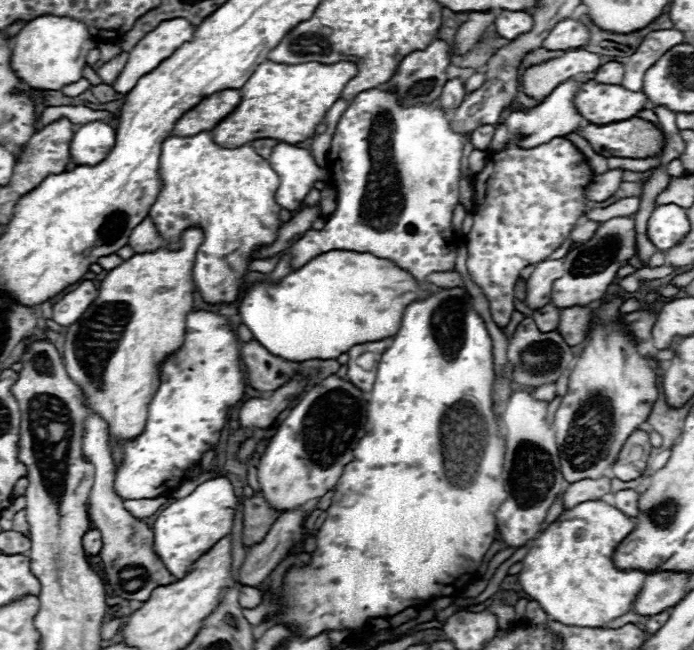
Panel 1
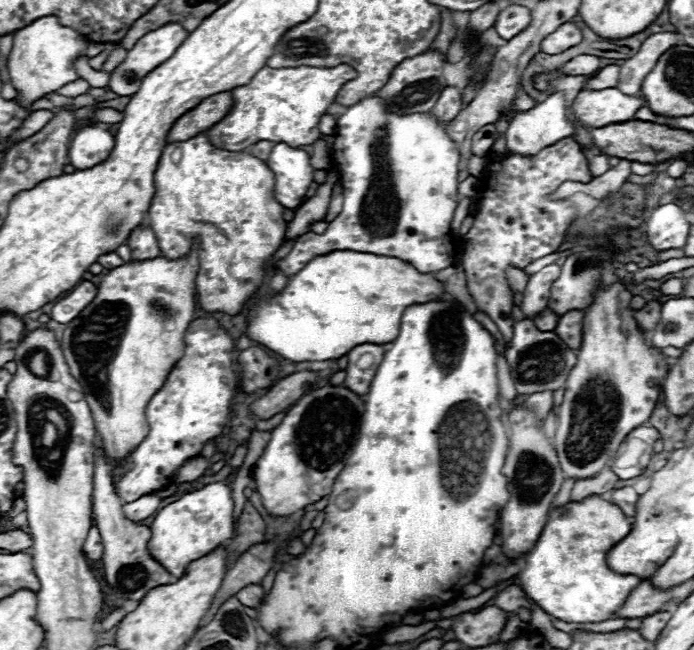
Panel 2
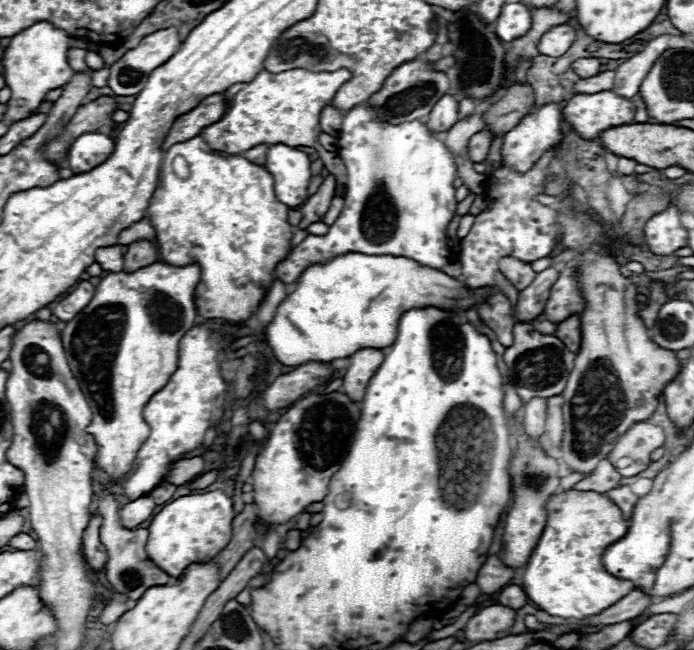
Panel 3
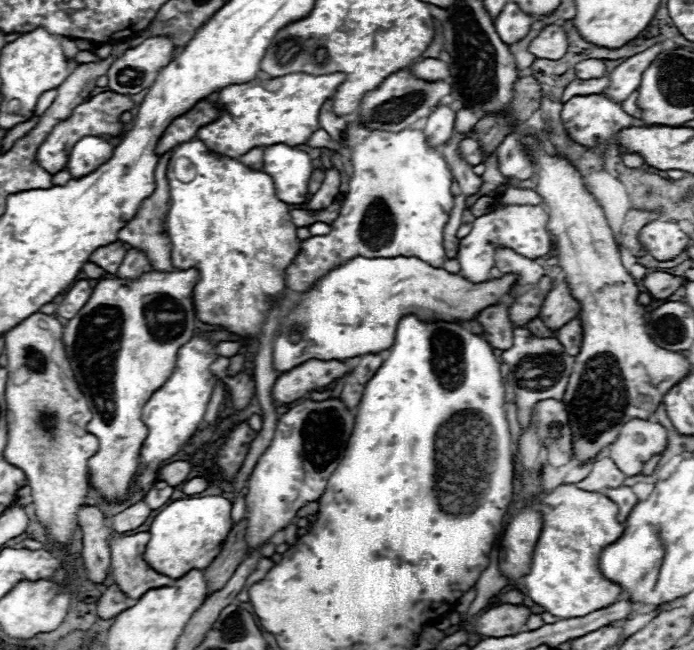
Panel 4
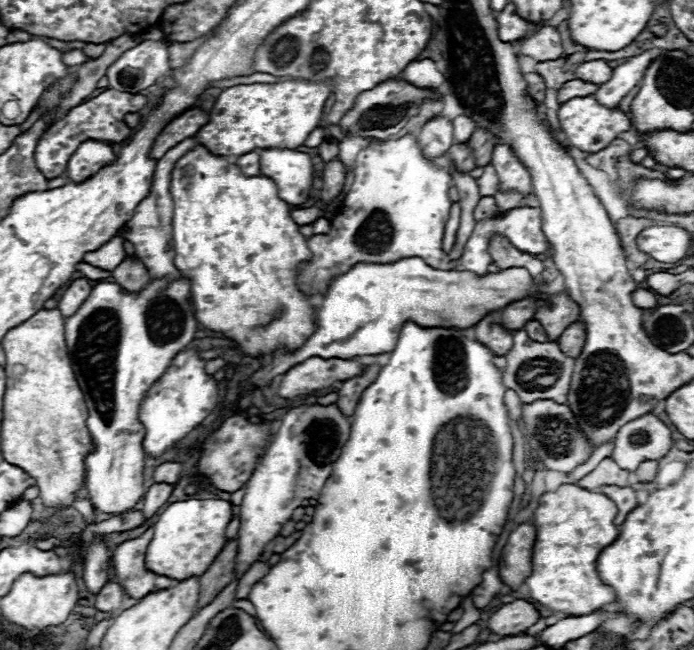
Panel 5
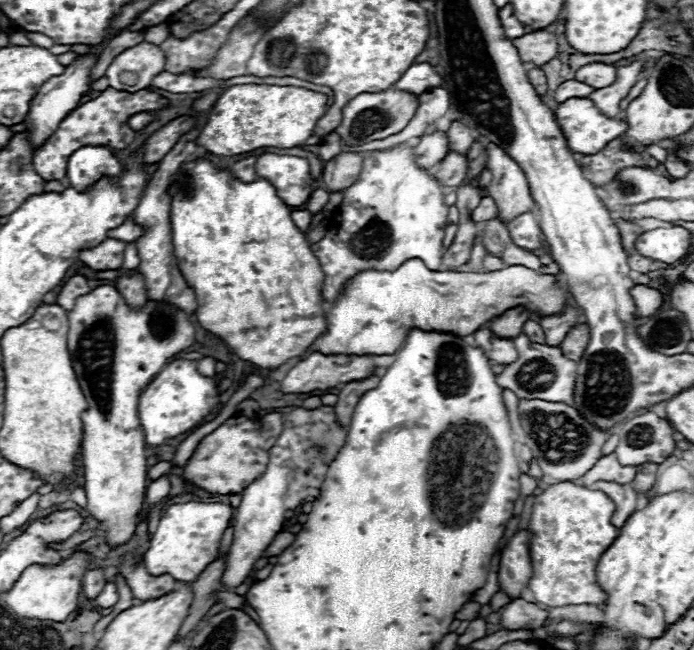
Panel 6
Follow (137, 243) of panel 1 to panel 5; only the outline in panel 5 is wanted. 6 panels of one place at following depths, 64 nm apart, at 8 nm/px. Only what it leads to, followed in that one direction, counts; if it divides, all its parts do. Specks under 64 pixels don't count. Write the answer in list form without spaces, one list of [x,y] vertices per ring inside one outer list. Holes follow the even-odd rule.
[[[126,258],[116,270],[112,270],[112,278],[116,284],[120,284],[120,288],[132,294],[140,292],[148,284],[148,272],[142,262],[130,258]]]

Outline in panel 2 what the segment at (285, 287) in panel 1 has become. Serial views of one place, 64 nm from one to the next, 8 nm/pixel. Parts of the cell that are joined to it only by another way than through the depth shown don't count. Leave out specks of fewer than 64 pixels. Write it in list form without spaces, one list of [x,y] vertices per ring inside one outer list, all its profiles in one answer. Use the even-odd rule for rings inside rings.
[[[338,250],[326,256],[318,256],[308,262],[298,274],[288,280],[288,286],[272,300],[264,300],[250,310],[248,336],[288,362],[314,362],[336,360],[346,356],[360,344],[386,344],[396,340],[402,312],[412,304],[426,304],[444,298],[444,284],[432,274],[418,272],[412,264],[366,252]]]

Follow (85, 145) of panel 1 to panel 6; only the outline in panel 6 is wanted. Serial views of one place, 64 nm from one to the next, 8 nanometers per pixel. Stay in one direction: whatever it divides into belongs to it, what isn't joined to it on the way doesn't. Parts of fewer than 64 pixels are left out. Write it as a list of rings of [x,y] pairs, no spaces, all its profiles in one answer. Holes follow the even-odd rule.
[[[82,146],[68,160],[68,182],[78,192],[86,192],[102,176],[120,178],[122,166],[106,146]]]

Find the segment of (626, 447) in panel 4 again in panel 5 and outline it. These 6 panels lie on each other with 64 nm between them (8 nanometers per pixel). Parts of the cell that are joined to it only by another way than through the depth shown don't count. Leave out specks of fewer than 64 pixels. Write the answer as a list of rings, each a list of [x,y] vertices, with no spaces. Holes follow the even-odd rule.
[[[652,412],[630,420],[616,434],[612,458],[620,468],[634,472],[644,460],[660,460],[672,448],[670,428]]]

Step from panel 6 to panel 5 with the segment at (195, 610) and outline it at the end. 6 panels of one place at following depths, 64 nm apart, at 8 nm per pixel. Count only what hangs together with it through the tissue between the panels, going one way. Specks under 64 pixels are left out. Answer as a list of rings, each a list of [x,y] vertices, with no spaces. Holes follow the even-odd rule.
[[[236,540],[226,542],[224,550],[210,564],[208,572],[204,572],[200,576],[200,600],[198,600],[196,612],[200,612],[200,608],[210,604],[224,590],[224,586],[230,584],[232,568],[234,568],[234,558],[236,558]]]

